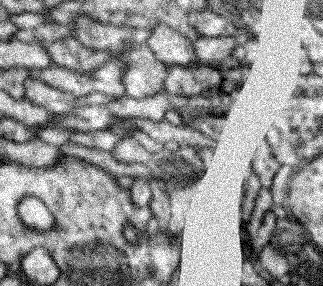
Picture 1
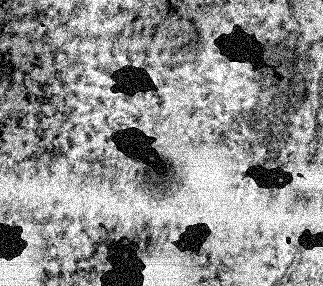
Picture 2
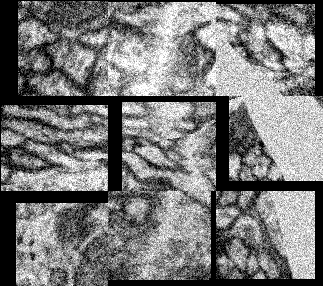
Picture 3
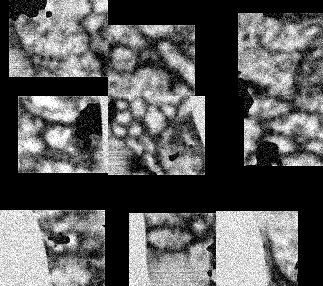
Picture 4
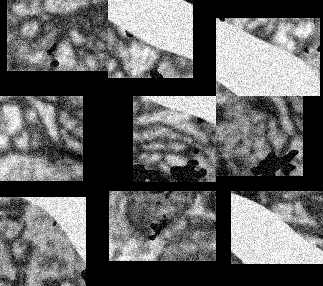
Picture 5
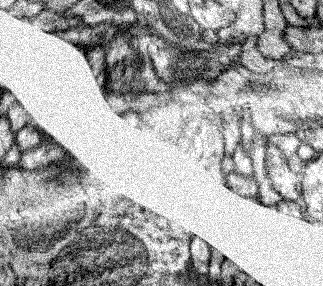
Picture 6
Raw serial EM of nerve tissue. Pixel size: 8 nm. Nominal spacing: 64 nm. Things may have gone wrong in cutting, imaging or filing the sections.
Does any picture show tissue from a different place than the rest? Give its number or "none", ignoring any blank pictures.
2

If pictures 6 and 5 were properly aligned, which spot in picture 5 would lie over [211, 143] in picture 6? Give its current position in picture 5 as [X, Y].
[256, 116]

